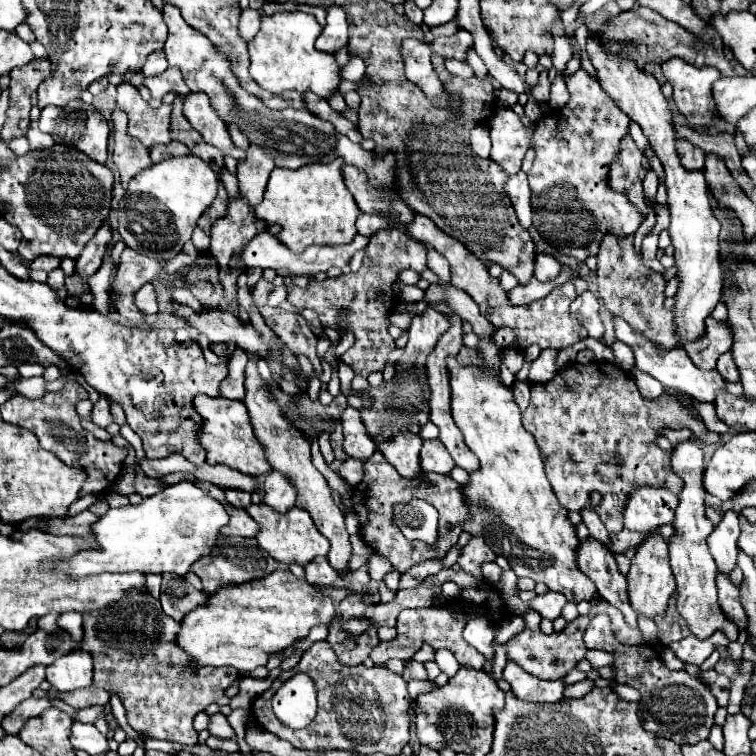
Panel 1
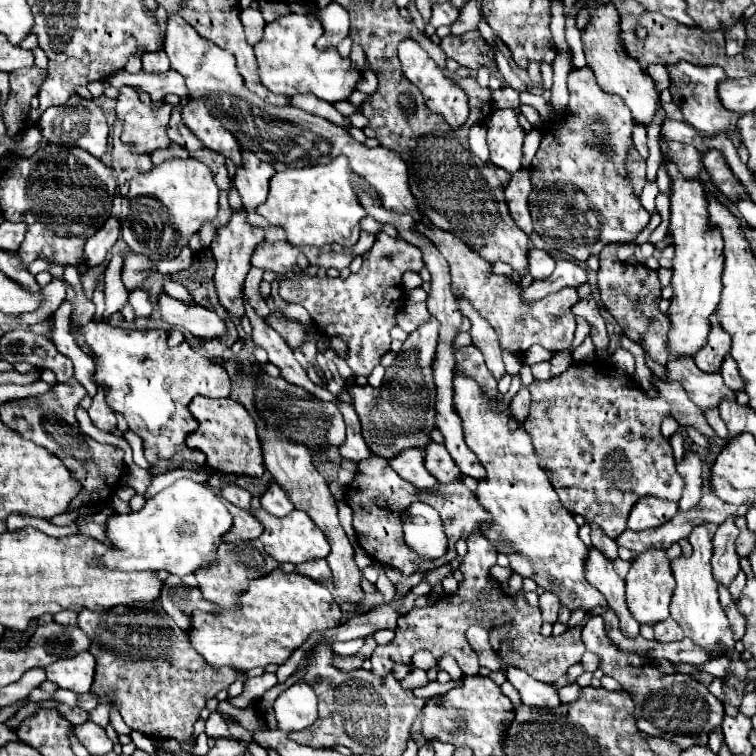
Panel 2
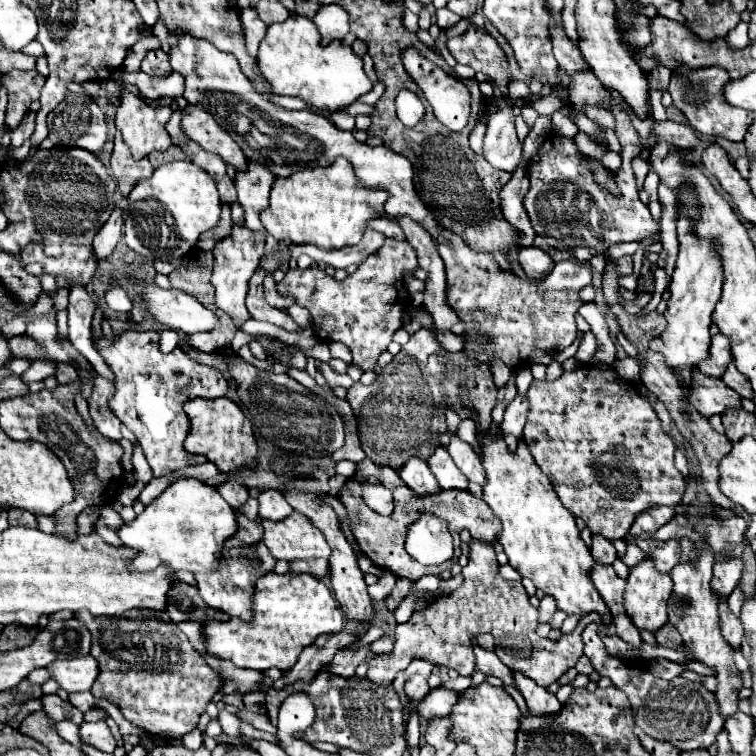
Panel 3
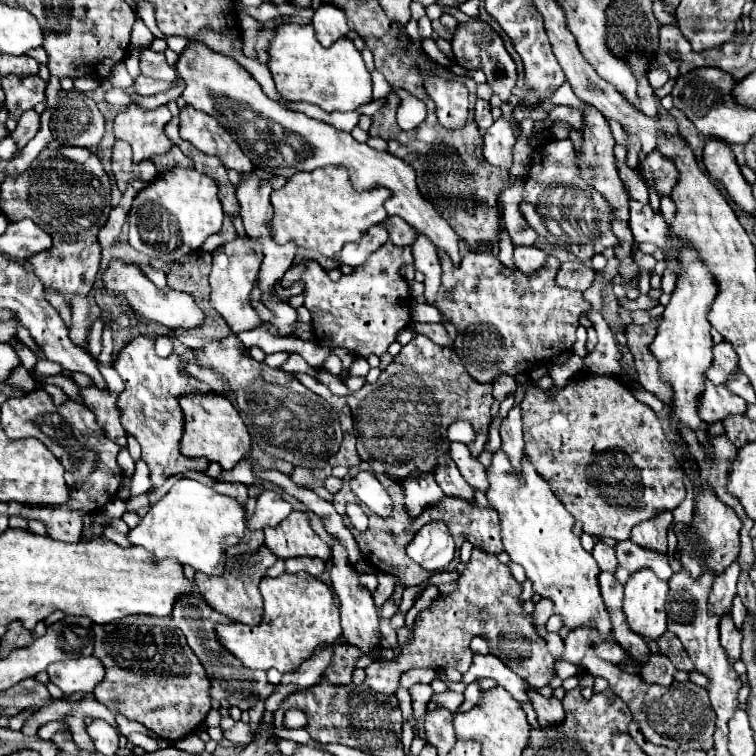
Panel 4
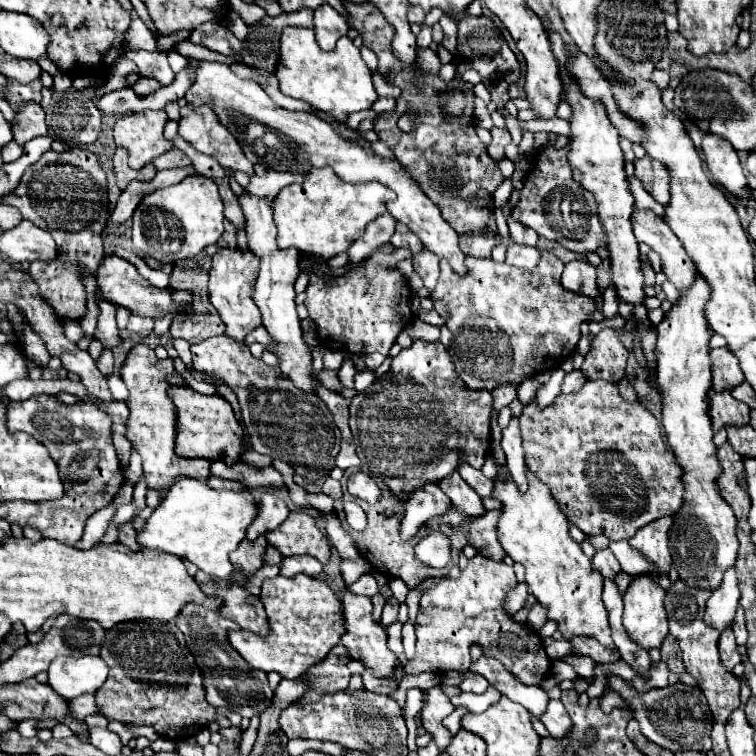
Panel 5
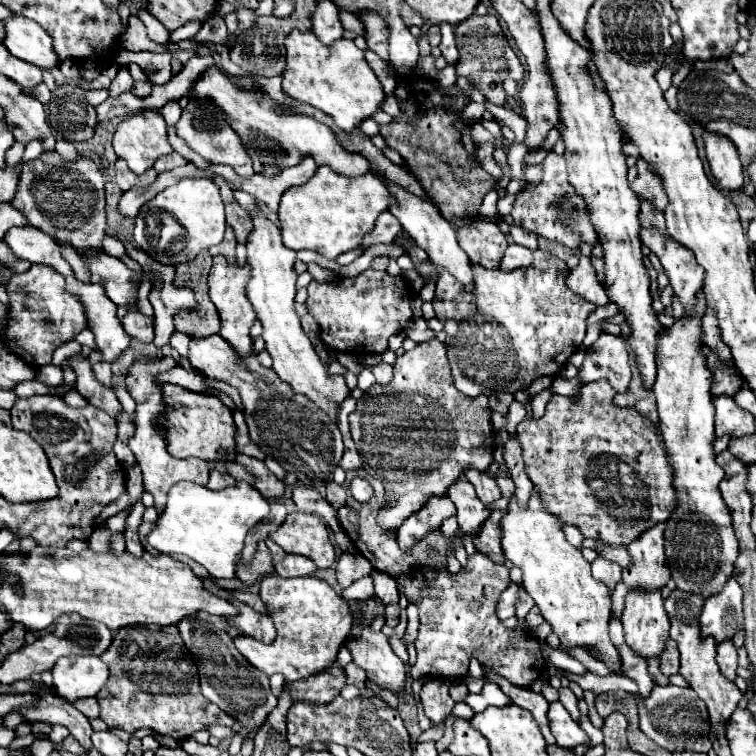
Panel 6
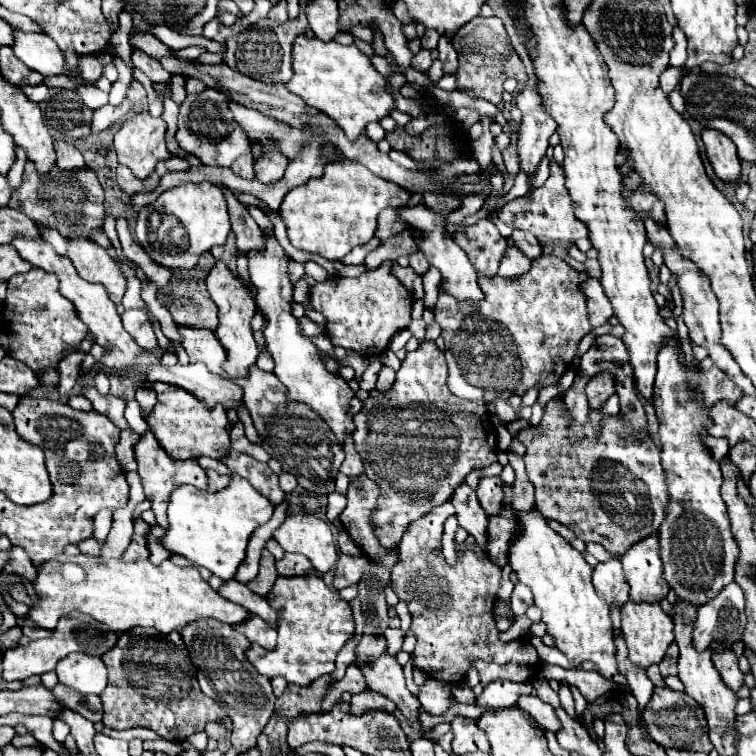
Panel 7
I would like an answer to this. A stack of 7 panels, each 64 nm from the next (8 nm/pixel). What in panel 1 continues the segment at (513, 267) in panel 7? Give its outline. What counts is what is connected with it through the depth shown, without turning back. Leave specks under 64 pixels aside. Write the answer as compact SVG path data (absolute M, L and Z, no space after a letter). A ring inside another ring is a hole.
M536 254L536 272L534 276L540 280L540 282L550 282L550 280L556 280L560 276L560 262L548 254Z

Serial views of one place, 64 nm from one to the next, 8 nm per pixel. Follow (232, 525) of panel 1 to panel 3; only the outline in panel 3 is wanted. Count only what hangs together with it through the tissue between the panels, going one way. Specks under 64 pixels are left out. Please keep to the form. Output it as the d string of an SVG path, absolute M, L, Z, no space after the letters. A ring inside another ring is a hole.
M242 512L236 514L238 520L238 532L236 536L226 540L226 546L240 546L240 544L254 544L262 540L262 524L258 520L250 520L246 518Z

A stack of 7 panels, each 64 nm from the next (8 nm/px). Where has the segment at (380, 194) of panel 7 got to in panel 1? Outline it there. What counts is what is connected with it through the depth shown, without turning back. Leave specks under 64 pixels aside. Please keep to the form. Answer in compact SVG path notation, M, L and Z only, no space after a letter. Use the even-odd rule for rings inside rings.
M342 160L330 164L306 164L298 170L274 168L268 180L268 188L262 204L258 204L256 218L264 220L268 228L280 226L276 238L300 254L310 244L348 244L356 236L356 218L358 206L348 192L342 174Z

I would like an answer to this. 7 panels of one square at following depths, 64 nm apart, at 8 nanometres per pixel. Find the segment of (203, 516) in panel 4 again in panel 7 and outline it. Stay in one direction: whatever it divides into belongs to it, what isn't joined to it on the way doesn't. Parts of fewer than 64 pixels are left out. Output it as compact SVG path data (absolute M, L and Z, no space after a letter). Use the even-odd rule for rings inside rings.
M232 476L232 482L220 492L206 492L184 484L170 494L168 502L168 528L158 542L168 550L186 556L196 566L208 568L222 580L232 580L236 568L246 556L250 534L266 524L274 506L242 476Z

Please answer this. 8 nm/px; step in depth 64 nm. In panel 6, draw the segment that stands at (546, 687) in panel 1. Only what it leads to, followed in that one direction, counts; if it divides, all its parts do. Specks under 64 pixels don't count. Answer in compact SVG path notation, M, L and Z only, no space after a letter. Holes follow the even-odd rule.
M552 702L548 710L548 726L556 738L558 746L576 748L578 744L586 744L588 736L584 730L570 718L568 710L560 702Z

